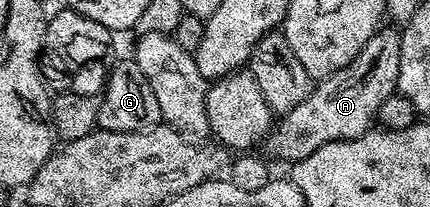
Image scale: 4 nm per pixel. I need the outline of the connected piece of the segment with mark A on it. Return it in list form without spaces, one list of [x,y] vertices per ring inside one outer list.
[[[395,27],[390,28],[376,29],[369,39],[369,43],[365,43],[365,47],[361,47],[359,54],[349,64],[341,67],[341,71],[322,78],[312,88],[309,99],[305,99],[305,103],[297,103],[297,107],[293,107],[293,111],[282,114],[274,122],[271,132],[267,135],[267,140],[261,145],[261,149],[264,149],[262,152],[268,158],[276,157],[279,161],[294,163],[313,155],[313,151],[317,151],[317,147],[325,147],[325,143],[357,139],[373,128],[379,116],[381,103],[385,103],[385,99],[389,99],[389,95],[393,95],[399,88],[397,75],[401,67],[400,30]]]

